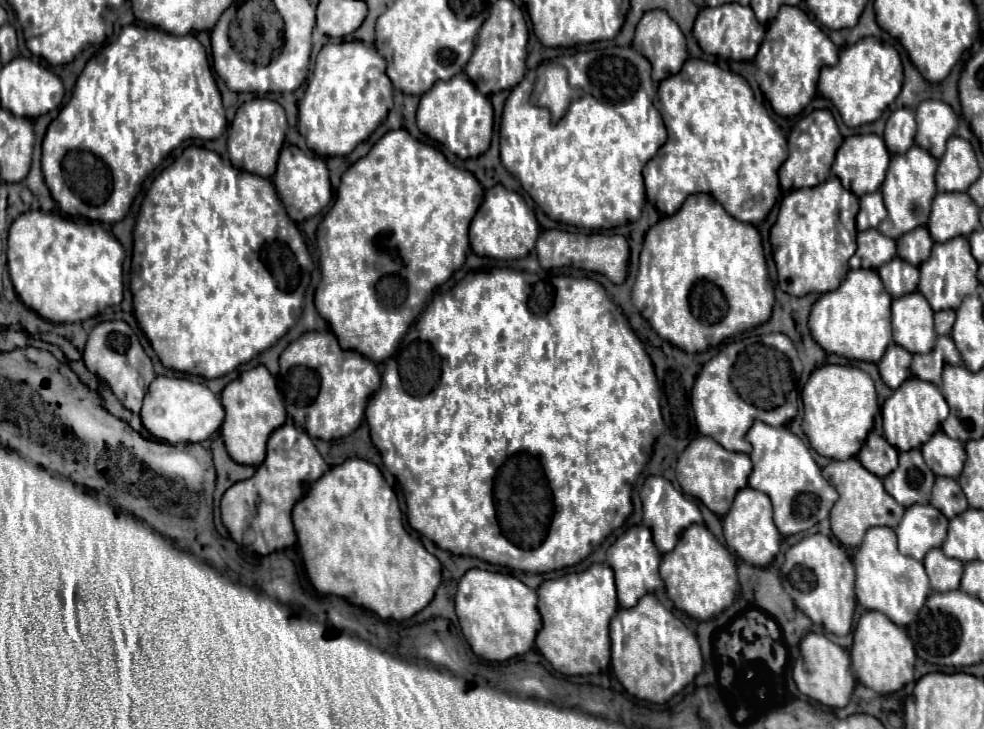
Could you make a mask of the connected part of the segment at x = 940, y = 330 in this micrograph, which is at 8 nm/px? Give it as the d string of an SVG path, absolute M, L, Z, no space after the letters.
M939 311L935 313L935 331L937 335L949 335L955 323L955 311Z

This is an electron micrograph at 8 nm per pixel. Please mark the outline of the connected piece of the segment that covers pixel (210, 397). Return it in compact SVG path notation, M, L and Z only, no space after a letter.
M155 377L151 383L151 393L143 401L141 421L145 429L161 441L175 443L201 443L219 431L223 423L223 405L217 395L213 395L205 385L193 383L183 377Z

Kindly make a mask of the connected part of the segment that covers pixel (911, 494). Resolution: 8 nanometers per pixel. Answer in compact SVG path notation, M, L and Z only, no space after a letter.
M919 449L899 453L899 467L883 477L887 493L895 497L903 507L915 503L929 503L935 475L927 469Z

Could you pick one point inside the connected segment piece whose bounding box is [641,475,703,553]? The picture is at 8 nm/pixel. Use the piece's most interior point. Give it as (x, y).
(666, 512)

